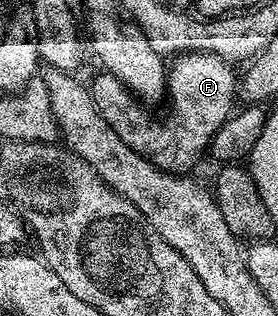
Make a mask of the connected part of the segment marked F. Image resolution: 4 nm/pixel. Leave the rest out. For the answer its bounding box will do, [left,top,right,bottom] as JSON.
[91,51,239,172]

